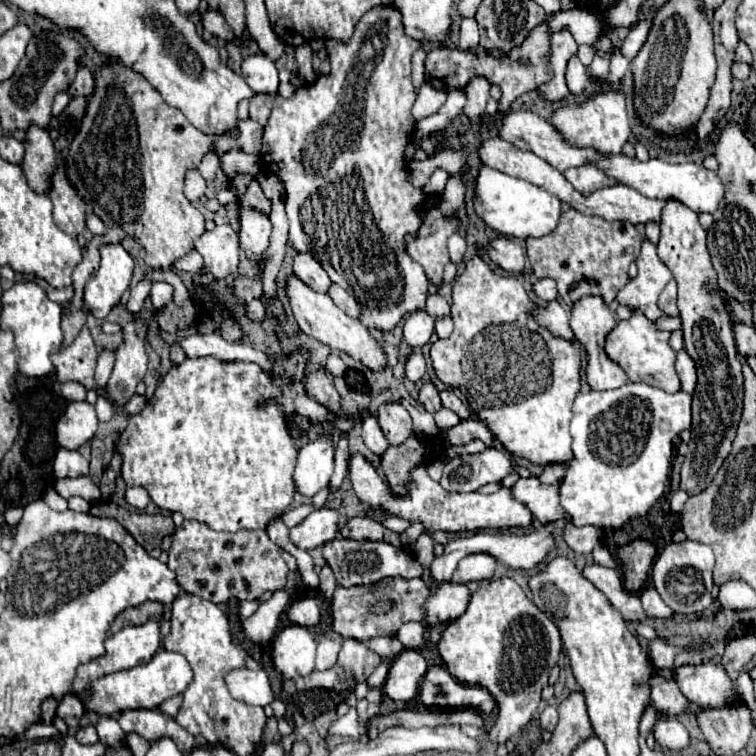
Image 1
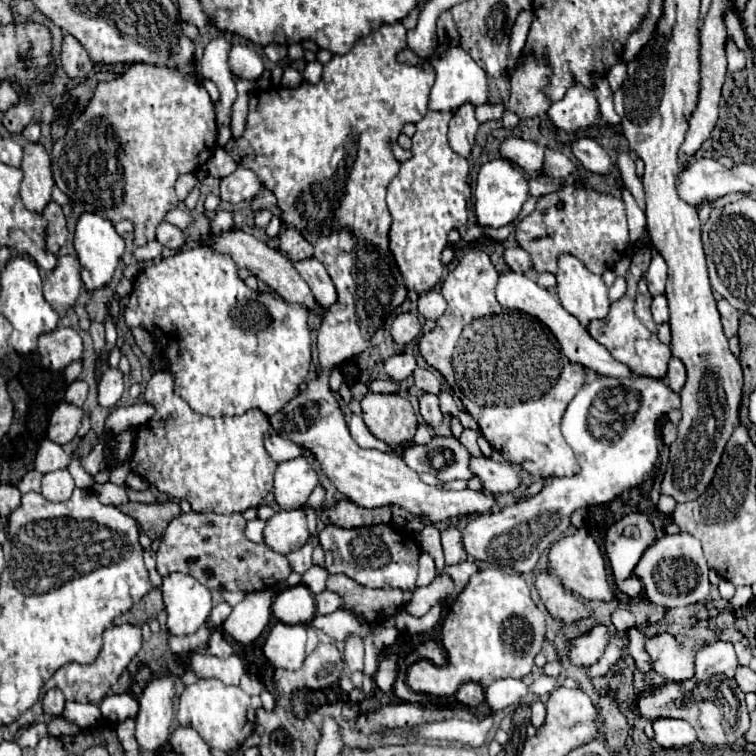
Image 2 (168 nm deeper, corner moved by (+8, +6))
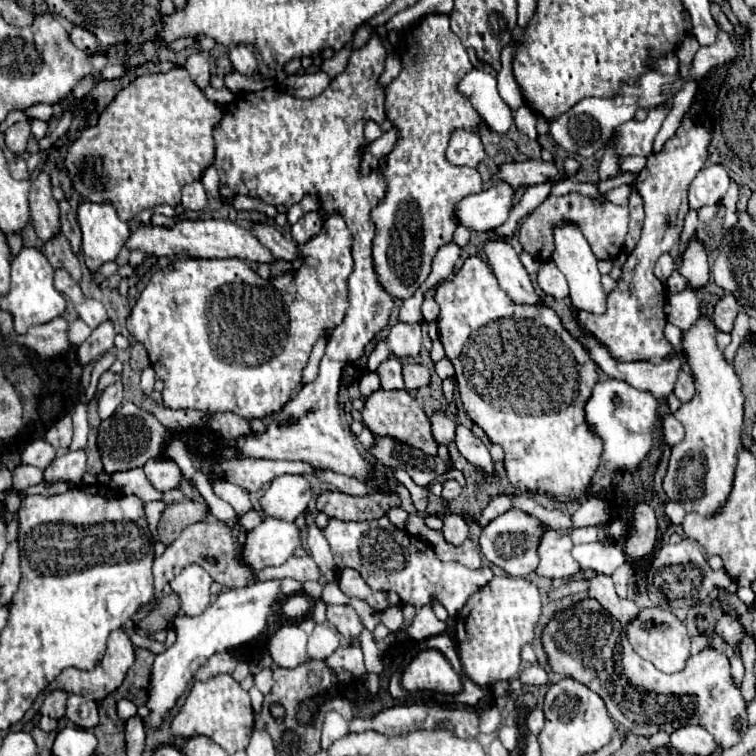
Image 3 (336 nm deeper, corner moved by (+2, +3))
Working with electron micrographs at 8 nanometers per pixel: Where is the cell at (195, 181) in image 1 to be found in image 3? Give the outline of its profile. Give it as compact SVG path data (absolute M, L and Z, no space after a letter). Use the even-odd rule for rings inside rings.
M195 181L195 183L189 183L183 187L183 203L181 205L185 209L193 209L193 211L199 211L207 205L207 195L205 195L201 181Z

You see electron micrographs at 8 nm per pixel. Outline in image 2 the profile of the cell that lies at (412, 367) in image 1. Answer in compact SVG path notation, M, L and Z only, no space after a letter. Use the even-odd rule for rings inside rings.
M403 352L403 354L395 354L393 358L385 360L383 368L385 368L385 374L387 374L391 380L401 382L401 380L405 380L407 376L413 374L413 370L417 368L417 364L415 364L415 358L413 358L411 354L405 354L405 352Z

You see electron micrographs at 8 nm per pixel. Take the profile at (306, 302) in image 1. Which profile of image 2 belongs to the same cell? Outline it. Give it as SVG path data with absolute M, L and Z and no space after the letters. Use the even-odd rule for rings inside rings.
M231 230L231 232L221 234L221 236L215 236L215 238L205 236L203 242L205 242L205 244L211 244L217 252L229 254L229 256L235 260L235 264L237 264L239 268L247 268L251 274L255 274L259 280L263 280L263 282L265 282L277 296L281 296L285 302L289 302L289 304L301 304L305 310L309 310L309 312L313 312L313 314L317 314L317 316L323 316L323 314L327 312L327 308L321 306L321 304L315 300L313 292L309 290L309 284L299 276L299 272L295 270L295 266L293 266L287 258L283 258L277 250L269 248L265 242L257 240L255 236L251 236L251 234L247 234L247 232L241 232L241 230Z

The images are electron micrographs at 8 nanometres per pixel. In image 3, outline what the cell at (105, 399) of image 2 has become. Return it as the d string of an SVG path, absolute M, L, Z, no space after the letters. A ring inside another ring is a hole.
M117 381L103 391L101 401L99 401L99 417L101 419L111 417L121 407L121 399L123 399L123 385L121 381Z

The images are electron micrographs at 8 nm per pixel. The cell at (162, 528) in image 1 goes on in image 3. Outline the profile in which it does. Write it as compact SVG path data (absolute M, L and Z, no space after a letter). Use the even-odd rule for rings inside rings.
M183 501L183 503L173 503L165 509L165 513L161 515L161 521L157 525L157 533L159 533L159 541L165 545L171 545L181 531L187 525L199 523L207 519L207 507L205 505L195 503L195 501Z

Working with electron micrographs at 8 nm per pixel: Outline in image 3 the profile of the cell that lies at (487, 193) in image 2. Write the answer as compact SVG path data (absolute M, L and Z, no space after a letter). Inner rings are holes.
M507 183L481 191L477 195L467 195L455 205L453 217L467 229L491 231L503 225L511 213L513 189Z

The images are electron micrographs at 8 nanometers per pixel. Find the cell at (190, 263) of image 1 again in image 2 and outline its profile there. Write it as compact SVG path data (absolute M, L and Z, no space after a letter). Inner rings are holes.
M153 240L153 242L137 248L137 250L133 252L133 256L135 256L139 262L151 262L153 258L159 258L159 256L161 256L161 250L163 250L161 244L159 244L157 240Z

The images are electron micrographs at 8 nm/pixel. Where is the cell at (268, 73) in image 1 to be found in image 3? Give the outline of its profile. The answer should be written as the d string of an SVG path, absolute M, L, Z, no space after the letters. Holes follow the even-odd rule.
M231 45L229 59L231 59L233 69L243 73L243 75L251 75L257 71L257 59L247 45Z

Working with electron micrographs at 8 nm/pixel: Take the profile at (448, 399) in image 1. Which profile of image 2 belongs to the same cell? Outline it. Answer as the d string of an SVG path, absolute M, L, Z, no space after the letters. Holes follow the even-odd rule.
M417 368L417 370L413 372L413 378L415 378L415 386L417 386L417 388L421 388L423 392L441 394L441 380L439 380L431 370Z

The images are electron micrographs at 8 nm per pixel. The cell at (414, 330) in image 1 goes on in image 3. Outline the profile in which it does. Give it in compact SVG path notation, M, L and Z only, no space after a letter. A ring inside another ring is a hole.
M395 323L389 331L389 349L397 357L413 357L421 349L421 327L419 323Z

